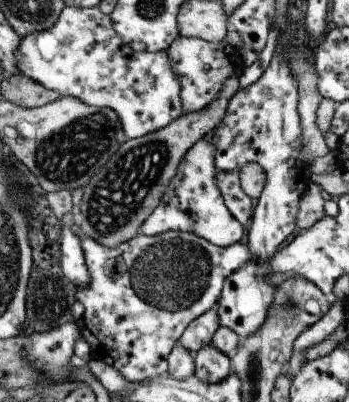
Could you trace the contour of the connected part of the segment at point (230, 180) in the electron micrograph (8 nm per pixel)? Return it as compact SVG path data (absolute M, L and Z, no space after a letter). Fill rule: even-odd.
M217 170L216 184L223 196L227 209L239 223L247 225L247 221L252 219L254 205L251 202L251 198L241 187L239 171L220 172Z

